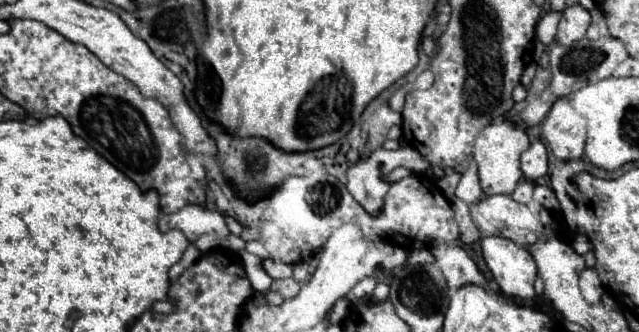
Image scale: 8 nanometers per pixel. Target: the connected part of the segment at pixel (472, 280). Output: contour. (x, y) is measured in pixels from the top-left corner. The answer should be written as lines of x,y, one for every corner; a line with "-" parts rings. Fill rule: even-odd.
438,244
432,248
434,264
442,270
450,288
460,288
464,284
482,284
487,287
487,280
474,260
458,244

